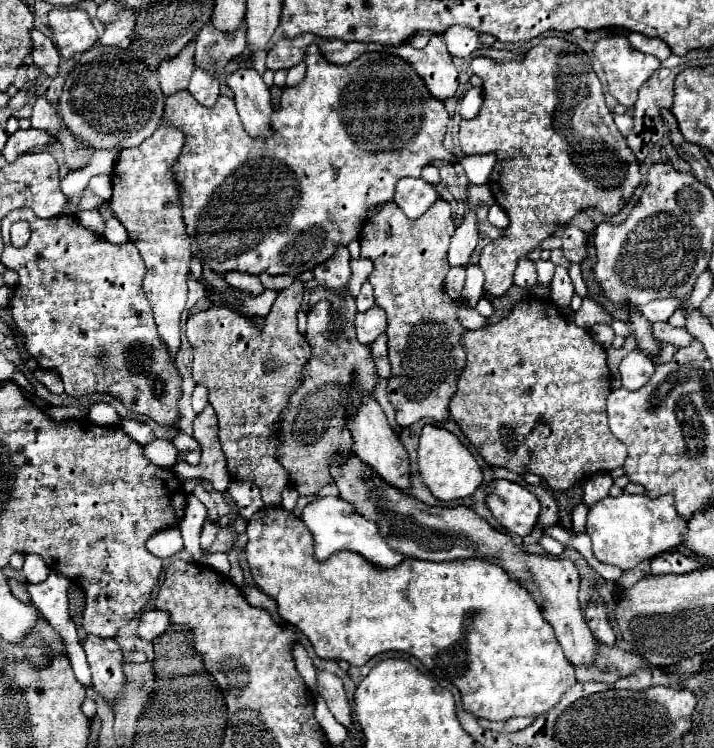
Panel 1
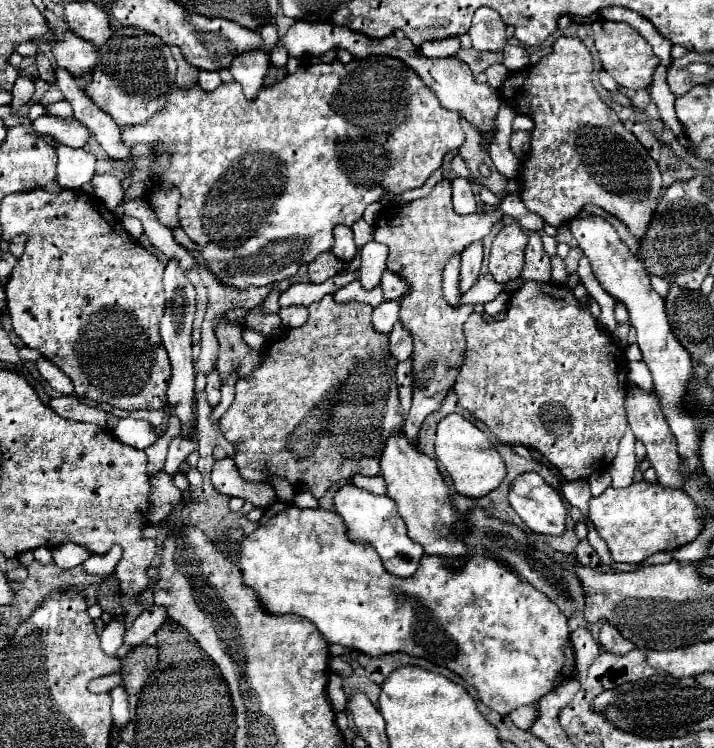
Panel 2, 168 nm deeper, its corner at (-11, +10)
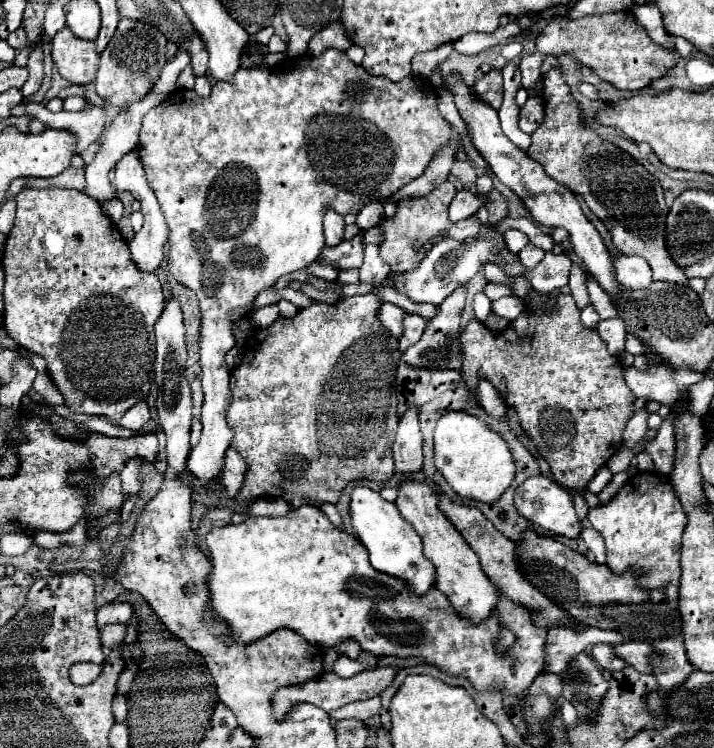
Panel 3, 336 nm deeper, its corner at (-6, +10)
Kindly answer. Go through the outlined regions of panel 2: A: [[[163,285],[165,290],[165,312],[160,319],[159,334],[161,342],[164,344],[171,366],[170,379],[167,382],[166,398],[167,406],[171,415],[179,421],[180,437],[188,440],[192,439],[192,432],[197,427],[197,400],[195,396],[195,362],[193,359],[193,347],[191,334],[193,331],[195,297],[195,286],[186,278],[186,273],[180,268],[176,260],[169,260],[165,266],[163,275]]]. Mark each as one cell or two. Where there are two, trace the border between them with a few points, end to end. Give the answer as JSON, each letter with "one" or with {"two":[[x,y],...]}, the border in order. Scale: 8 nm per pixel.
{"A":"one"}

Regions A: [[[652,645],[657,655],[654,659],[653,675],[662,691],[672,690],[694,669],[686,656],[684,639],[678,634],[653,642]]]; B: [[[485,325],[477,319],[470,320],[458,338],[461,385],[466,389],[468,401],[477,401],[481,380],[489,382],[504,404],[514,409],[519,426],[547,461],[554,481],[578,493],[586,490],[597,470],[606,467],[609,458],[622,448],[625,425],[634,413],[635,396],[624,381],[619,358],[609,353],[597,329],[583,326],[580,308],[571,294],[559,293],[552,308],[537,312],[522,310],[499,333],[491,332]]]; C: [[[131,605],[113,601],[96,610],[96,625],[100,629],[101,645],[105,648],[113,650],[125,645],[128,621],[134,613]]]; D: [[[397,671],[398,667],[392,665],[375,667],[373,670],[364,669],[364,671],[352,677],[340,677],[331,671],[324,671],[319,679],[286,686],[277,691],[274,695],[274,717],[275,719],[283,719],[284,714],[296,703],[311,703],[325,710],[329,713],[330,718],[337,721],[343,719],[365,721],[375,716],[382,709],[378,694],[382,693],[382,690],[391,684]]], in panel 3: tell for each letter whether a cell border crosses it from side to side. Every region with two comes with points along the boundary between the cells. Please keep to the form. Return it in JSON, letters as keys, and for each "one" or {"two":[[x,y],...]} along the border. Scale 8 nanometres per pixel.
{"A":"one","B":"one","C":{"two":[[127,623],[110,623],[100,629]]},"D":{"two":[[377,695],[351,701],[329,713]]}}

